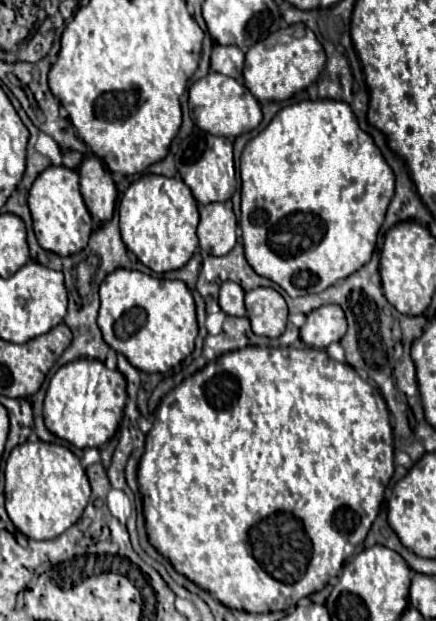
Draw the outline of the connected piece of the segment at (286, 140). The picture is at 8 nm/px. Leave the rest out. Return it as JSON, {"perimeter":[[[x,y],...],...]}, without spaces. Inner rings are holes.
{"perimeter":[[[317,99],[317,101],[301,101],[301,103],[293,103],[293,105],[283,107],[273,117],[273,121],[257,137],[253,137],[245,145],[243,155],[241,155],[239,173],[241,173],[241,221],[239,221],[239,225],[241,225],[241,231],[243,231],[245,257],[249,259],[249,265],[253,267],[253,271],[257,271],[257,275],[275,281],[281,289],[287,291],[287,295],[301,297],[301,295],[321,293],[329,285],[333,285],[333,283],[349,277],[357,269],[361,269],[371,259],[379,227],[385,219],[385,211],[389,207],[389,201],[393,199],[393,193],[395,193],[395,175],[393,175],[391,167],[387,165],[387,161],[383,159],[379,147],[373,143],[373,137],[359,127],[353,109],[345,101]]]}

